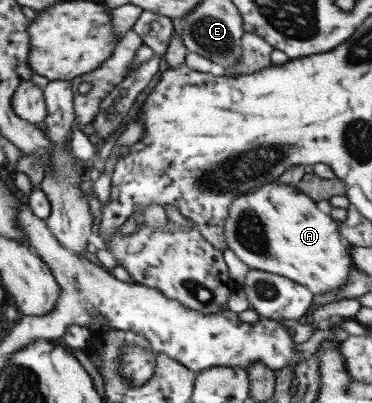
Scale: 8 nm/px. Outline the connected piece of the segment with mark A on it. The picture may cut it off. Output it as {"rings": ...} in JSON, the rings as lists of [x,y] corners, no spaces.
{"rings":[[[272,182],[238,196],[231,206],[231,214],[226,224],[228,246],[249,268],[274,272],[308,286],[315,296],[330,295],[346,288],[348,276],[353,271],[351,249],[340,232],[340,223],[332,216],[324,214],[315,200],[302,192],[299,186]]]}

